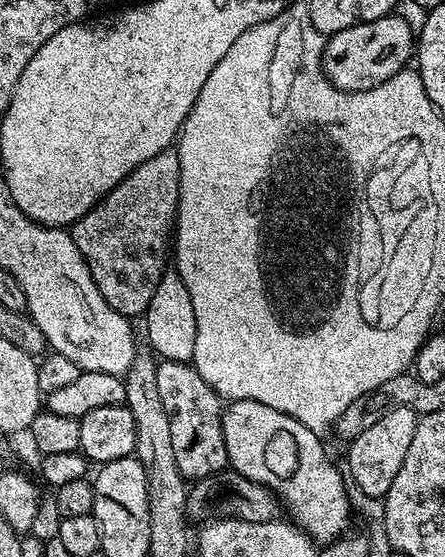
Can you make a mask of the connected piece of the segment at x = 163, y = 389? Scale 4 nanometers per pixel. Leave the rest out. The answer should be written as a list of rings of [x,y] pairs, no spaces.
[[[163,360],[156,365],[155,371],[157,392],[161,395],[161,404],[165,404],[169,433],[173,435],[173,457],[177,459],[181,476],[188,480],[212,478],[228,469],[225,436],[221,432],[224,407],[219,393],[201,380],[194,365]]]

